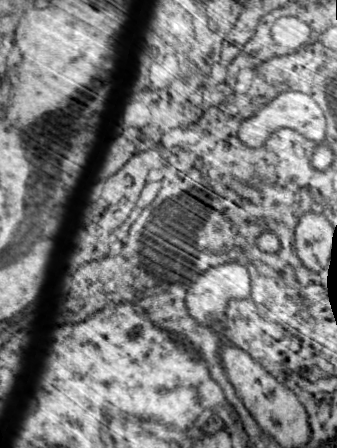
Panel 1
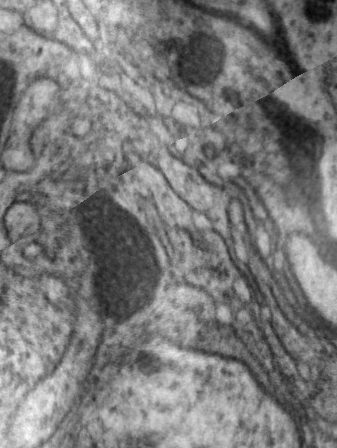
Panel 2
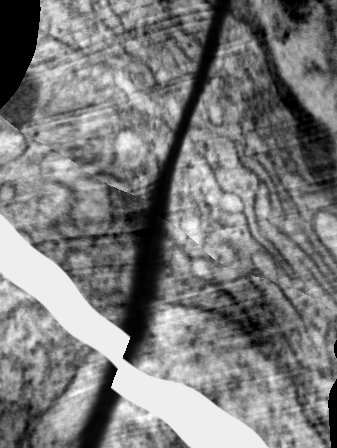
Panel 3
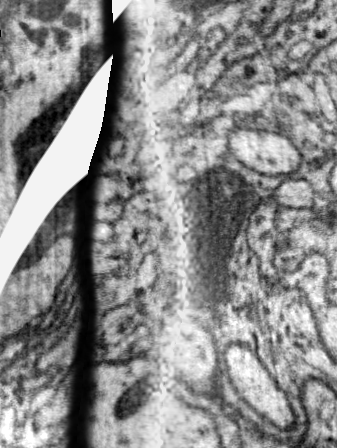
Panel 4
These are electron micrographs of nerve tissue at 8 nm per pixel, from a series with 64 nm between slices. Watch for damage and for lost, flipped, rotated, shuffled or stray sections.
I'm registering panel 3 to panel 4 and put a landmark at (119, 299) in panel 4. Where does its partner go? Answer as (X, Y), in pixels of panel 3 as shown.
(183, 245)

